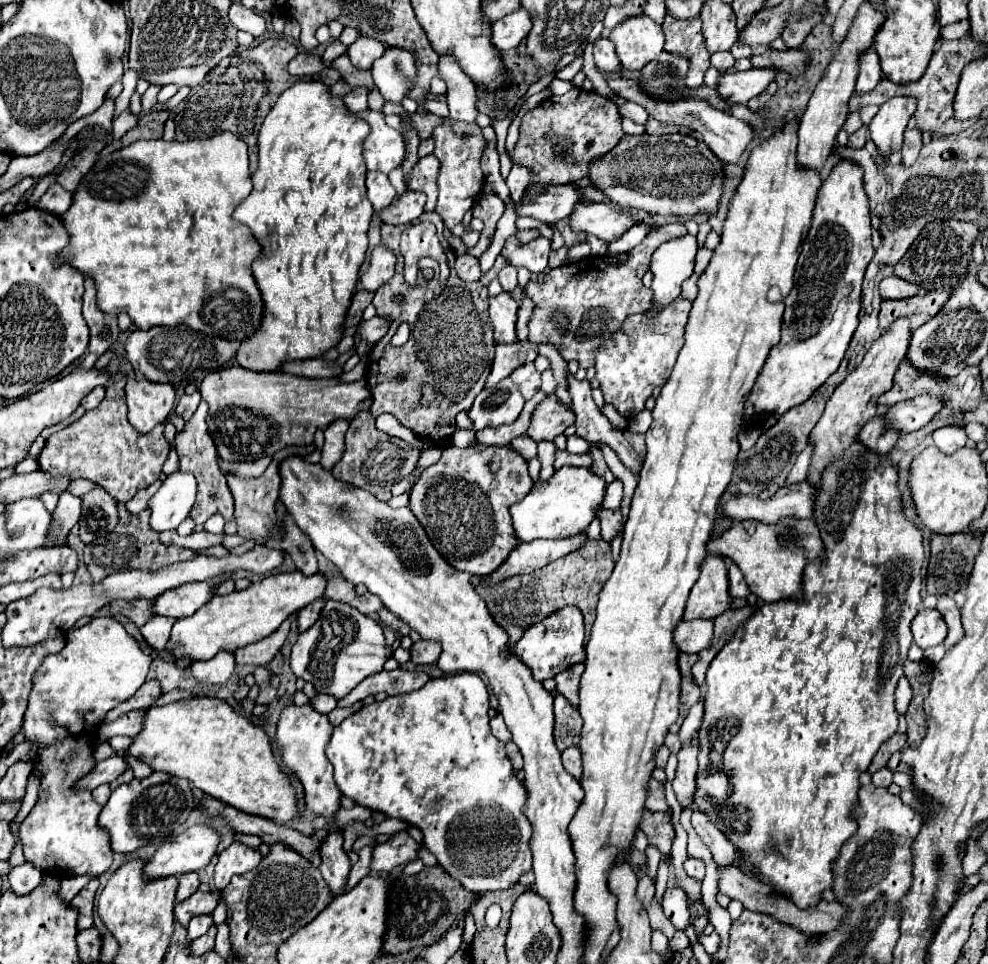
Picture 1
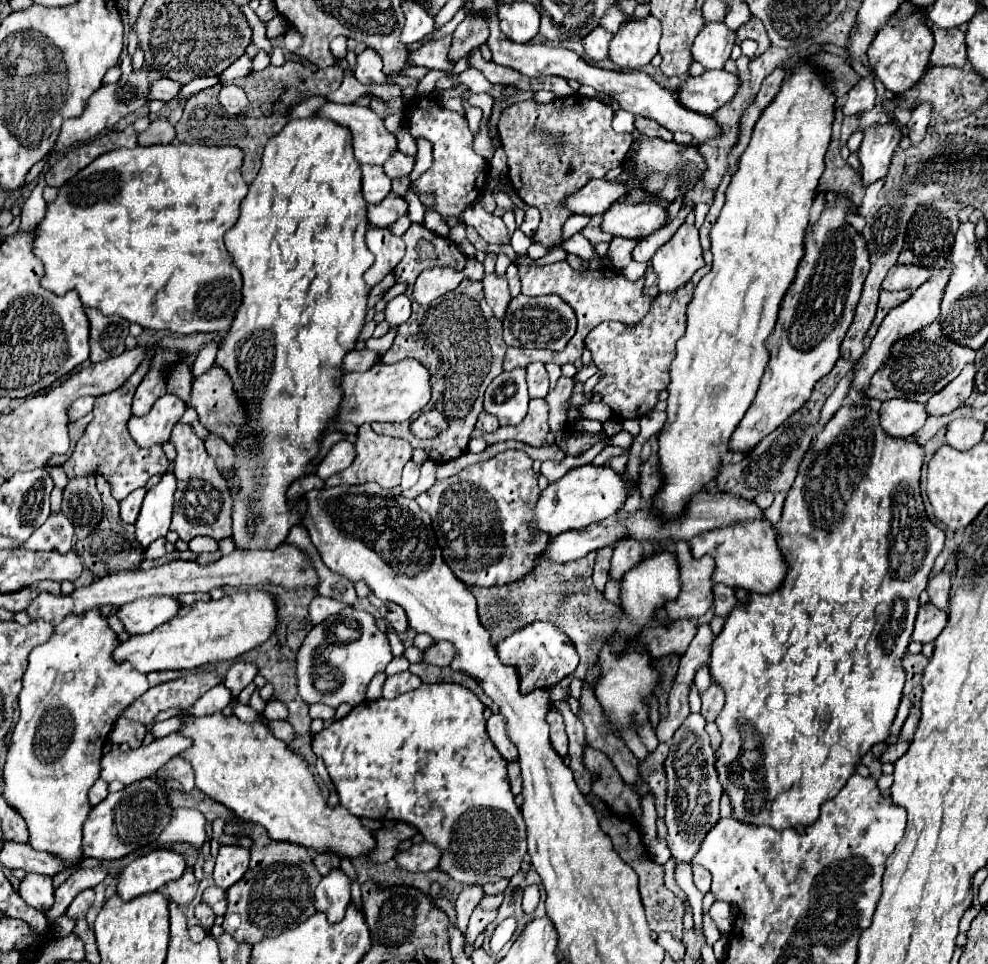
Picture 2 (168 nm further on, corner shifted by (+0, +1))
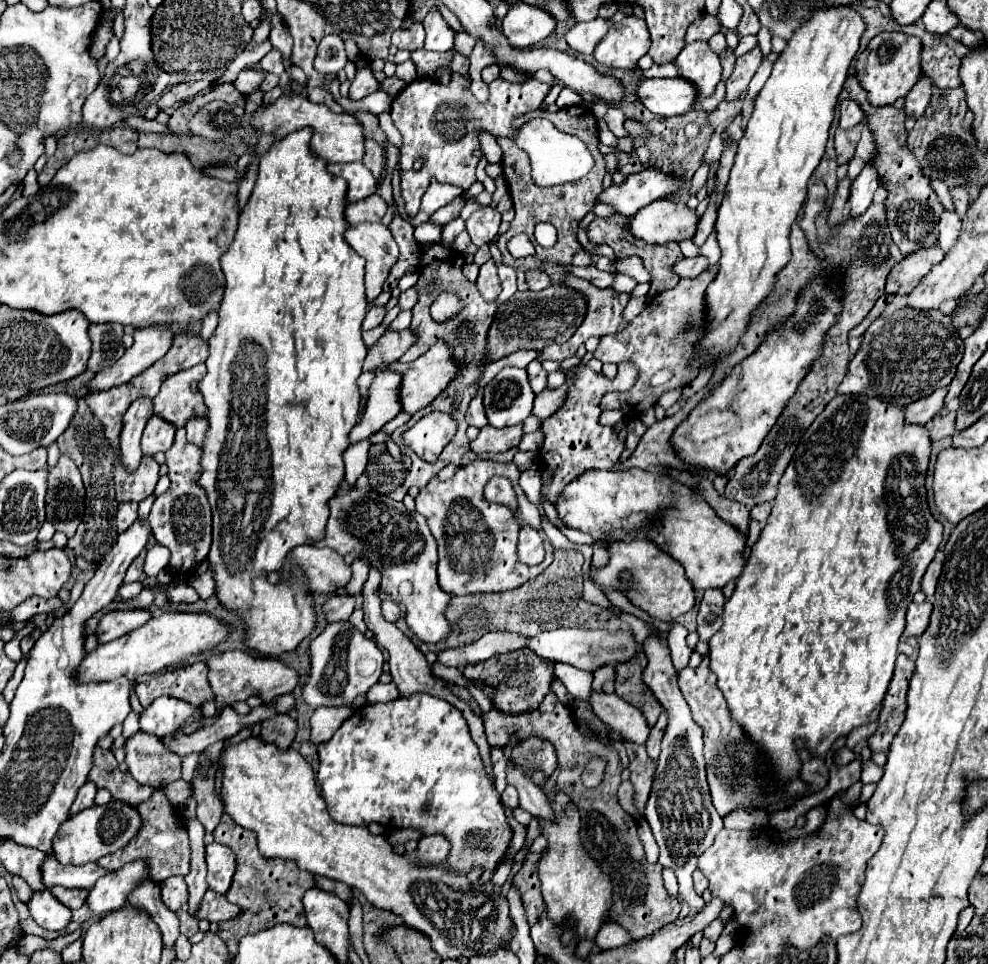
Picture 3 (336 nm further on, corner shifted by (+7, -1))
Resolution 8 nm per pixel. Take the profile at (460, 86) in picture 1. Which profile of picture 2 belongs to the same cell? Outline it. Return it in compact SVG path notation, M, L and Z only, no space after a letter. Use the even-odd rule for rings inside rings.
M451 35L433 39L429 43L425 43L423 47L419 47L417 51L409 53L409 65L417 65L417 67L427 67L427 69L443 69L443 71L451 71L453 65L451 61L447 61L447 49L451 47Z

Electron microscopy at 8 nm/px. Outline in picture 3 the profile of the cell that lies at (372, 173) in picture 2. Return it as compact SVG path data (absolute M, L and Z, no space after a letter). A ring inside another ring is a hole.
M330 163L330 169L340 169L338 175L342 175L348 181L348 201L360 201L378 191L378 181L364 167L364 163Z

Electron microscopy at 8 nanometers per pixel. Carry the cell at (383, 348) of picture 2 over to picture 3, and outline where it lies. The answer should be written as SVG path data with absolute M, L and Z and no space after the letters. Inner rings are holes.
M401 311L399 315L391 322L388 330L400 331L410 327L412 320L411 311Z

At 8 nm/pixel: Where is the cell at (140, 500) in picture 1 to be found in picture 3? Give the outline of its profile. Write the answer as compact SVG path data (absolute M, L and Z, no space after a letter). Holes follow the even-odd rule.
M120 503L118 505L118 513L116 513L116 525L118 525L118 531L126 531L134 519L138 517L138 503Z

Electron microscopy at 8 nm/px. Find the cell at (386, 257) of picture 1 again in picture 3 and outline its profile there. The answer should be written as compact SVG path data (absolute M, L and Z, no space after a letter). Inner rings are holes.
M360 223L346 231L350 247L366 259L366 297L372 301L382 293L382 285L398 261L398 245L390 229L382 223Z

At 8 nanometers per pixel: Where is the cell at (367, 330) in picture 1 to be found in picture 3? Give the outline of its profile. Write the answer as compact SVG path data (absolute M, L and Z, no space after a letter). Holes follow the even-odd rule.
M408 289L408 291L404 291L404 293L400 293L400 297L398 297L398 307L402 309L402 311L410 311L414 305L416 305L416 291L414 289Z

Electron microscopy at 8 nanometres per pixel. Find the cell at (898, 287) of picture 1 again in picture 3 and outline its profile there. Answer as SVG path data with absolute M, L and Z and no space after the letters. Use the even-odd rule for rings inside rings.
M940 247L920 249L904 257L900 263L892 267L886 281L886 293L900 293L900 295L910 293L916 287L916 283L942 259L944 259L944 253Z

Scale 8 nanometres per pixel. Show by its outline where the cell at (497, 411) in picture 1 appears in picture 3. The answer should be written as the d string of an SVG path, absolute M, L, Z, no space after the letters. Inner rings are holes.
M504 367L484 387L484 409L492 427L508 427L522 423L534 403L526 369Z

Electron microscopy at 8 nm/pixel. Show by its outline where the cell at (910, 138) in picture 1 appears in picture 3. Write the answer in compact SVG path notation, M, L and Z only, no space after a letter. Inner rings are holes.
M920 77L918 83L912 87L910 95L906 97L906 105L904 105L904 111L910 119L920 119L924 117L924 111L930 103L930 79L928 77Z

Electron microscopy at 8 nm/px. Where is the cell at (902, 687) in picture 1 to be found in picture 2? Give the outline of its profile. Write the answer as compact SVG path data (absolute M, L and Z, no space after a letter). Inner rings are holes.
M903 697L901 705L899 705L899 711L897 711L897 717L893 721L893 727L891 727L891 735L897 735L901 731L903 723L907 719L907 713L909 713L909 701L907 701L907 697Z

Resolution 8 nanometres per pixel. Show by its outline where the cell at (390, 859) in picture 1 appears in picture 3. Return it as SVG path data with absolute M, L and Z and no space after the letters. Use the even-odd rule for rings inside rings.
M430 835L418 841L414 855L422 865L440 865L448 857L448 851L448 841L442 835Z

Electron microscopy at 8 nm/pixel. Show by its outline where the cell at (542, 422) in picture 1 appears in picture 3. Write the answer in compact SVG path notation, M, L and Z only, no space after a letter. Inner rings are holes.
M522 423L520 425L512 425L512 427L504 427L504 429L494 429L492 425L486 425L480 429L480 435L470 443L474 453L500 453L500 451L508 451L512 447L518 447L522 441Z

